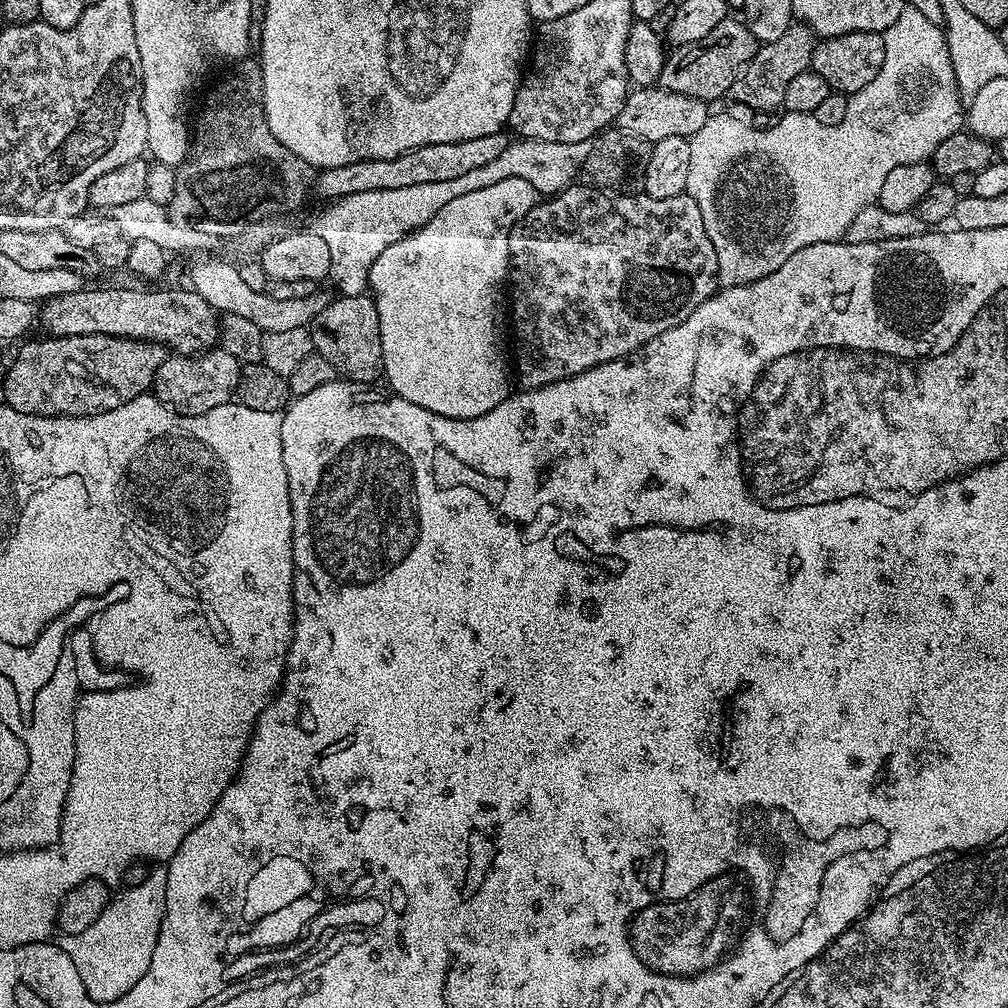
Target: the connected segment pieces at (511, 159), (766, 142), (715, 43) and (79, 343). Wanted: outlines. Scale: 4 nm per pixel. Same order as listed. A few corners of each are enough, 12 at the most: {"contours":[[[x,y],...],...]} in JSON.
{"contours":[[[520,138],[447,182],[369,190],[310,224],[330,284],[365,295],[386,246],[446,202],[526,178],[541,197],[579,177],[592,140]],[[905,6],[838,126],[712,114],[686,192],[719,283],[844,239],[966,120]],[[743,19],[667,53],[659,87],[715,102],[754,58]],[[117,336],[21,343],[4,403],[93,416],[151,389],[163,344]]]}

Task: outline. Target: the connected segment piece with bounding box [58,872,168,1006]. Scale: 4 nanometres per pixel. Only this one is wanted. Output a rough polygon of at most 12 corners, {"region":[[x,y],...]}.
{"region":[[168,872],[59,946],[88,999],[114,1002],[146,974]]}

